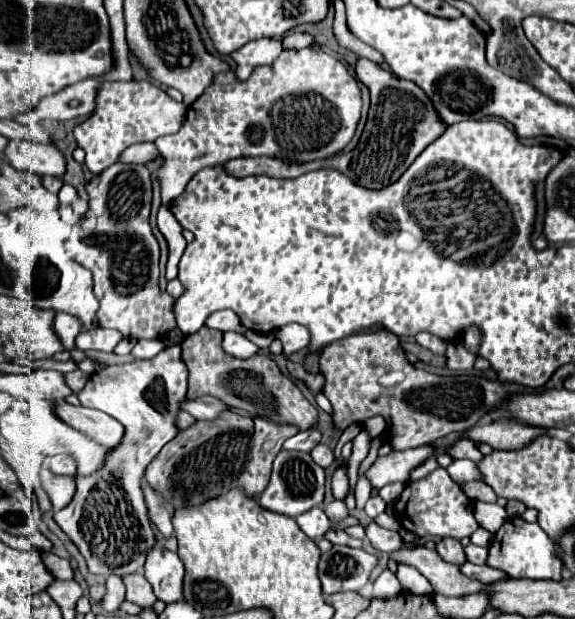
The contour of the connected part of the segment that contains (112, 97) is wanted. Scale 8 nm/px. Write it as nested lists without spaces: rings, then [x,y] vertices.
[[[146,80],[102,84],[94,116],[74,128],[76,142],[86,152],[86,168],[92,174],[100,174],[110,168],[110,164],[114,164],[128,146],[136,142],[154,142],[158,136],[174,134],[176,124],[184,122],[186,110],[188,108],[182,102],[174,102],[162,88],[156,88]]]

